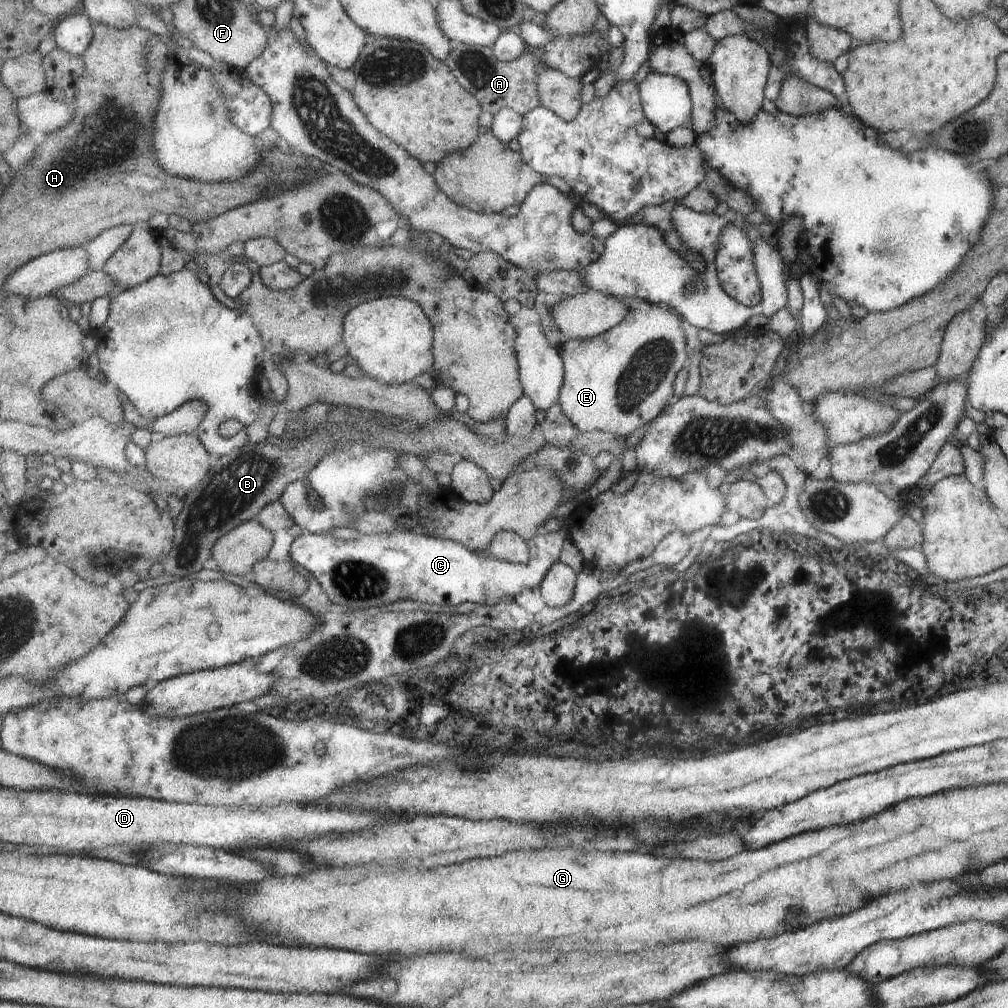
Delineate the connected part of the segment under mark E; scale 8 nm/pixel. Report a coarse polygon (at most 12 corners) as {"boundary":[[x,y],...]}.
{"boundary":[[649,303],[558,348],[580,432],[628,437],[675,399],[681,314]]}

